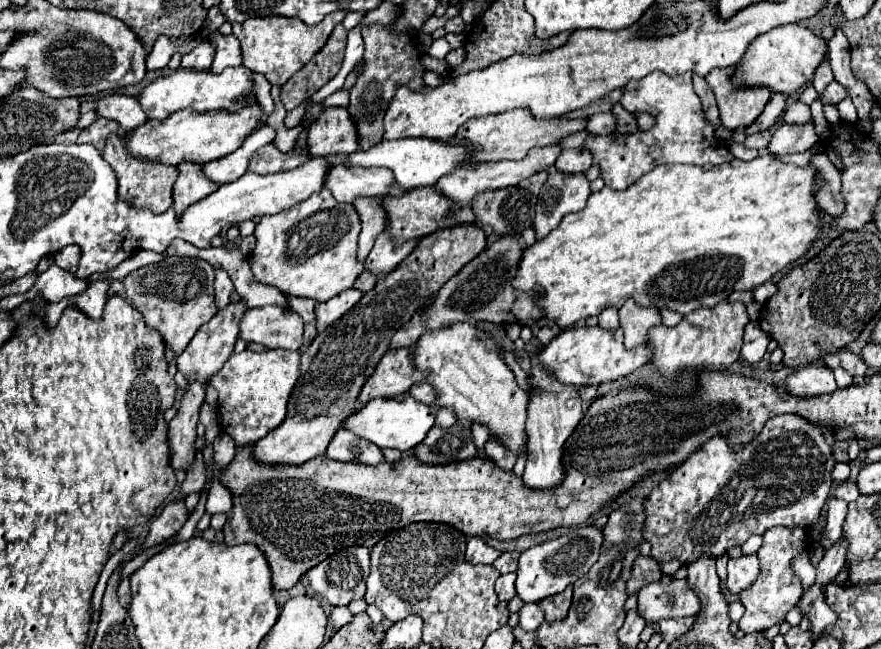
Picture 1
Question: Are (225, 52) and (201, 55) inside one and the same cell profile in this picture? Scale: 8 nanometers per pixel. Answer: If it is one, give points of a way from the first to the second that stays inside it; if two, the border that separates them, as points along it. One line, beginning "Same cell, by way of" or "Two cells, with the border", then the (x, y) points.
Two cells, with the border (202, 40), (211, 42), (215, 46), (214, 59), (209, 71)

